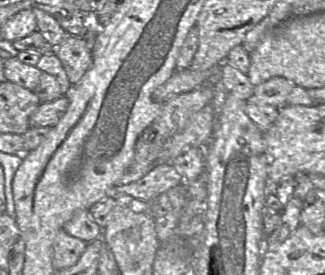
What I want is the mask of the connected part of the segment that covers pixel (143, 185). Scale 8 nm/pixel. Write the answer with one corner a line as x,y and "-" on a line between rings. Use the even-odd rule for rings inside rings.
156,164
138,181
115,186
108,197
116,198
121,195
128,195
148,203
151,199
182,182
182,174
171,164

